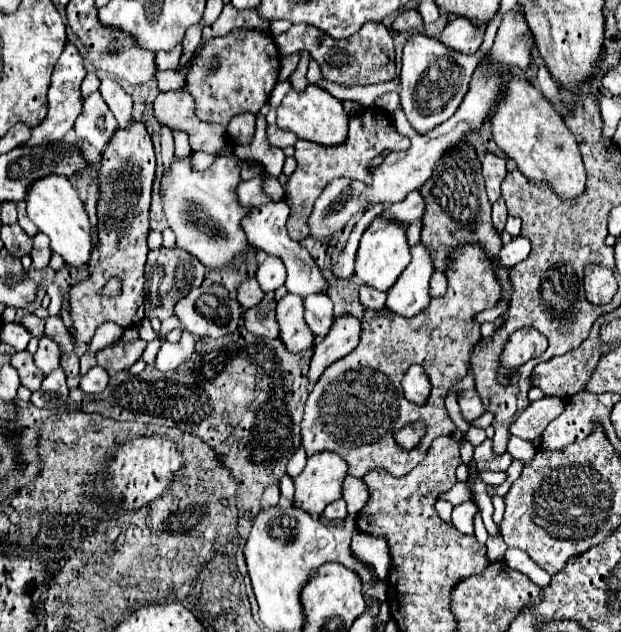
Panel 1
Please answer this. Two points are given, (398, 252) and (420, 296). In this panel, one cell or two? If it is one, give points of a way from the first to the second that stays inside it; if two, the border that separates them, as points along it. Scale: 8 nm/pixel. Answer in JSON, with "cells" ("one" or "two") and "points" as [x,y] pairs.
{"cells":"two","points":[[387,293],[394,285],[394,282],[397,282],[406,266],[411,262],[411,248]]}

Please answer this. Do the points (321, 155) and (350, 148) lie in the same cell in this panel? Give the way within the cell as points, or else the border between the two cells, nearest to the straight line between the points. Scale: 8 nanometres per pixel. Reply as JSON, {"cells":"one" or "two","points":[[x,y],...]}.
{"cells":"one","points":[[338,155]]}

